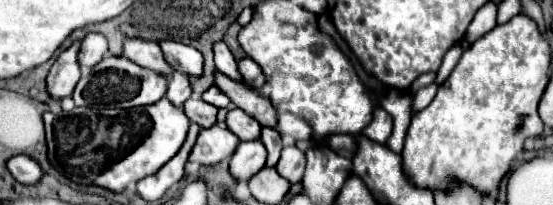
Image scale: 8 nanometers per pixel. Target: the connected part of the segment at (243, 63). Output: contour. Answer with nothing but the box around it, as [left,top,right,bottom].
[238,58,264,90]

